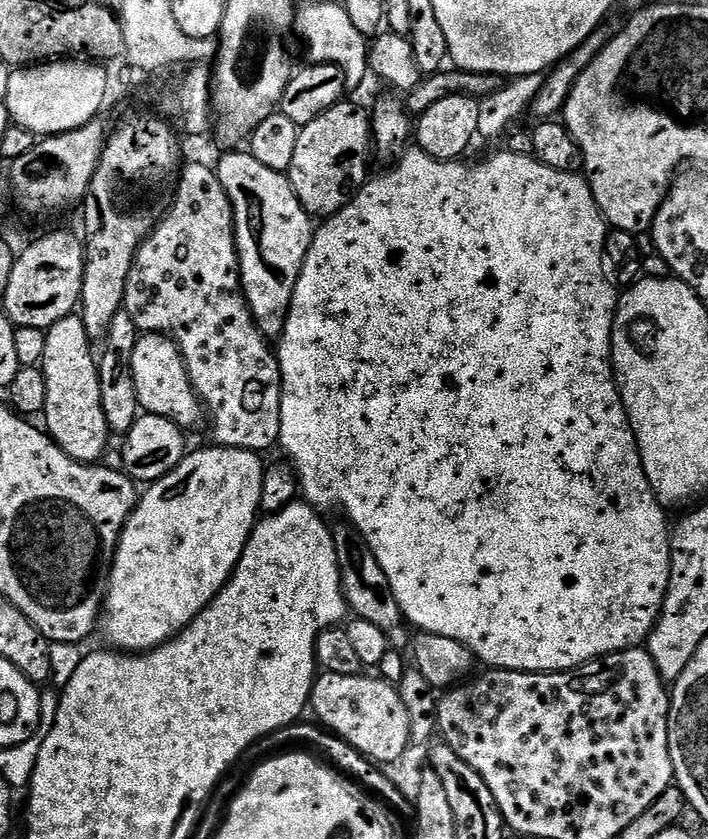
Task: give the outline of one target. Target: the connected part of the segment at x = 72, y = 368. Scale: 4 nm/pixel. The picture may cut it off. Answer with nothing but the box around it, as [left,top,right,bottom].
[42,314,110,464]

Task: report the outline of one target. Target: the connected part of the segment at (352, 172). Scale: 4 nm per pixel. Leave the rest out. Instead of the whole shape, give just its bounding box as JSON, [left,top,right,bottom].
[286,103,374,218]

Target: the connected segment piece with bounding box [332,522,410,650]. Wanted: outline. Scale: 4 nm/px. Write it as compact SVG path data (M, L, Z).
M347 522L335 525L332 528L332 537L338 554L338 570L348 612L357 620L365 620L378 626L393 649L407 649L410 644L409 625L398 606L398 598L394 598L394 590L390 590L386 570L378 566L378 558L374 558L374 550L370 550L366 538L362 538L359 530Z

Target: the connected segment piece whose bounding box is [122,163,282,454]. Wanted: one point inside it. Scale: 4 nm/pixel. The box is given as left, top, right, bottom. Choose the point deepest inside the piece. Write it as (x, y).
(184, 283)

